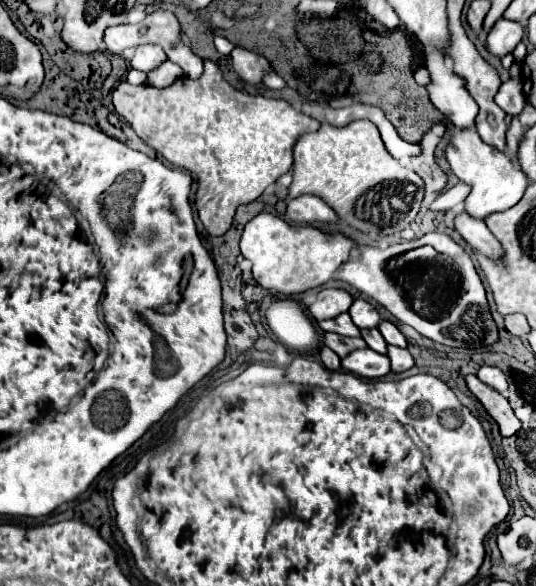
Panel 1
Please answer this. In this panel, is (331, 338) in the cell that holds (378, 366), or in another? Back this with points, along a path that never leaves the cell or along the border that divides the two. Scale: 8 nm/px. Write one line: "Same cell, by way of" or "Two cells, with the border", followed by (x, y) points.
Two cells, with the border (341, 359), (348, 356), (348, 354), (350, 354), (350, 352), (353, 352), (354, 350), (359, 350), (367, 347)

